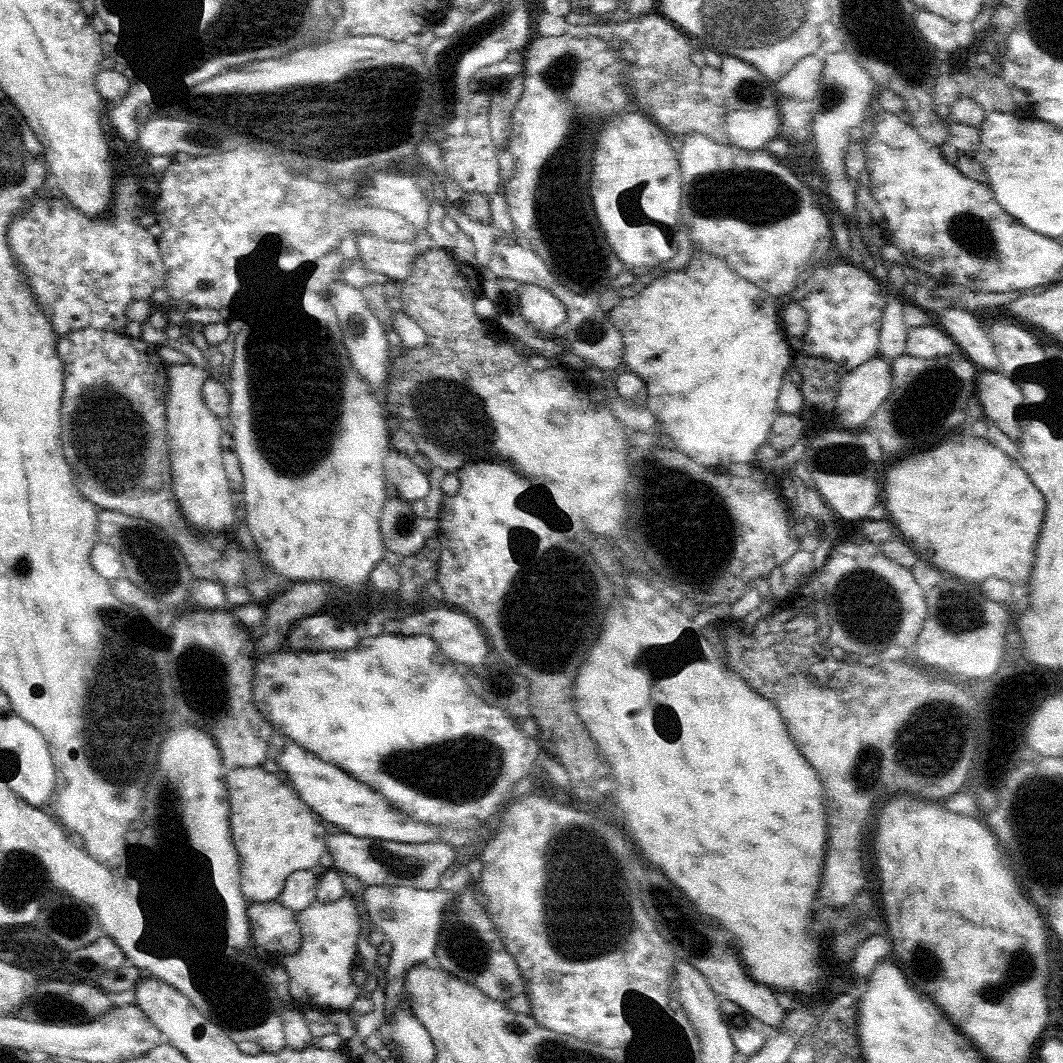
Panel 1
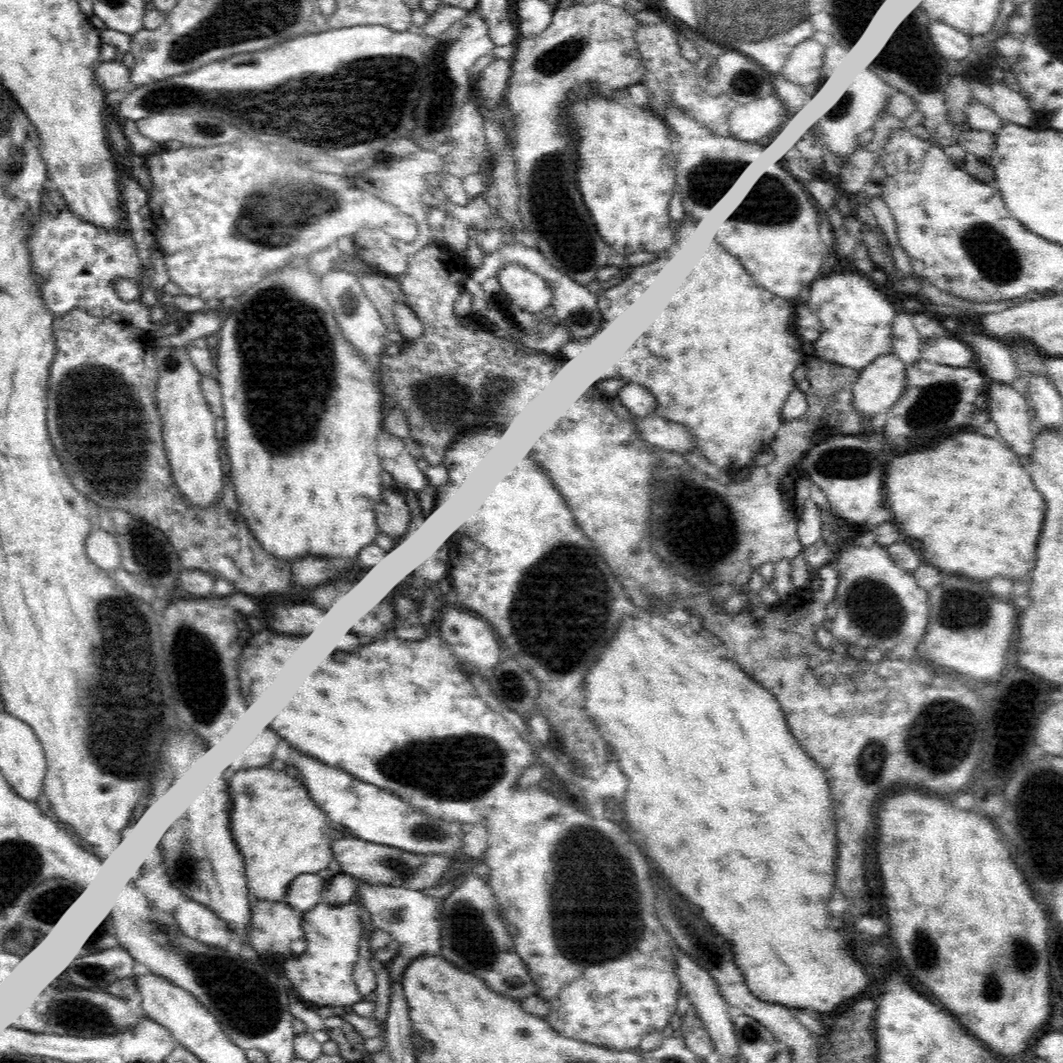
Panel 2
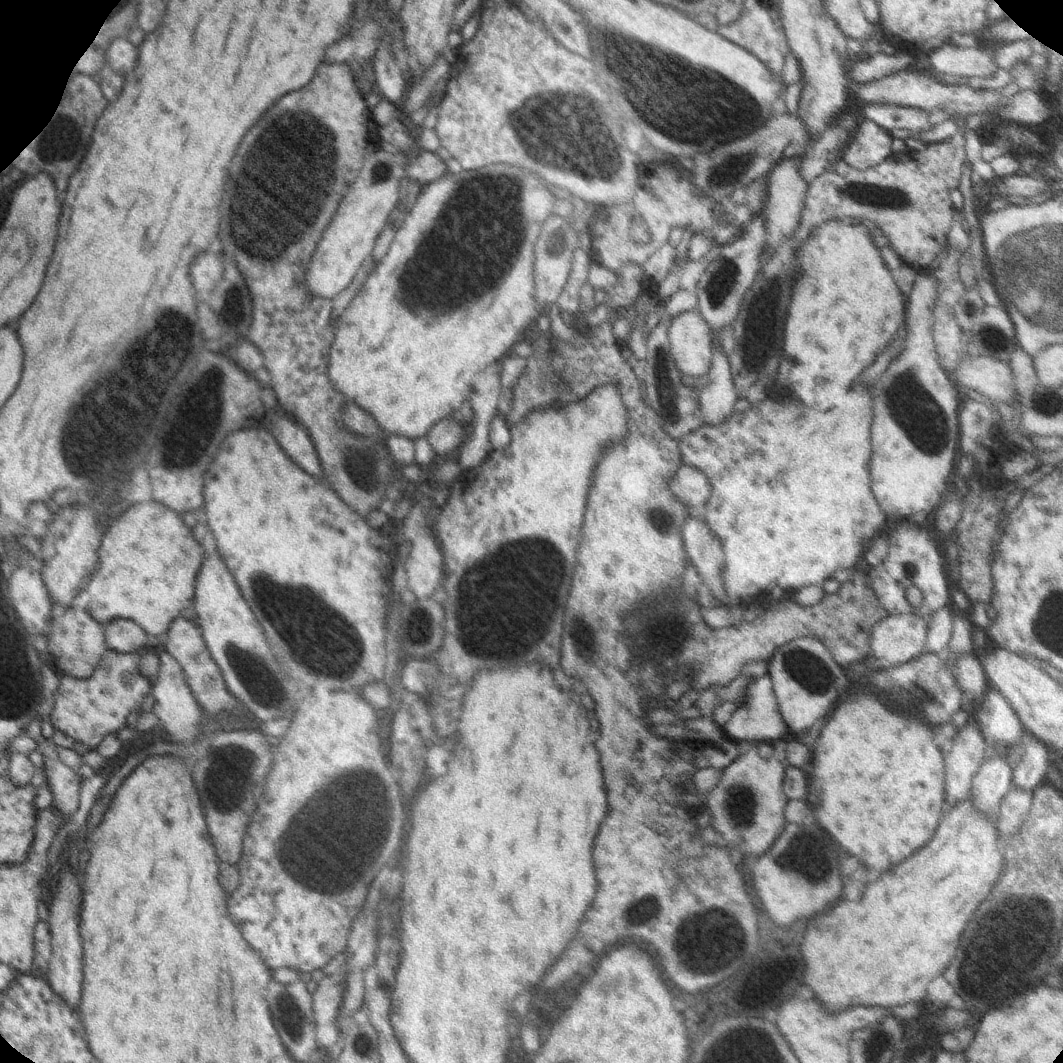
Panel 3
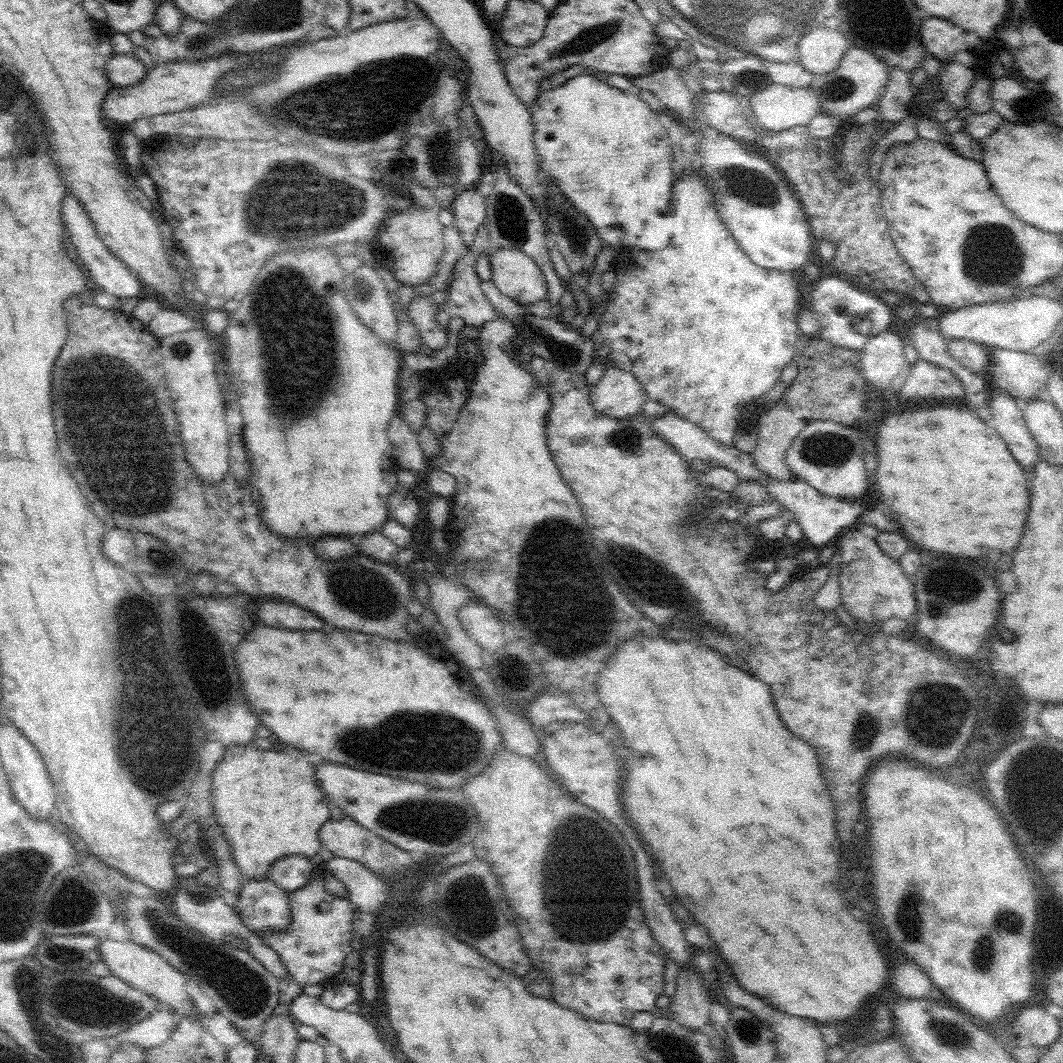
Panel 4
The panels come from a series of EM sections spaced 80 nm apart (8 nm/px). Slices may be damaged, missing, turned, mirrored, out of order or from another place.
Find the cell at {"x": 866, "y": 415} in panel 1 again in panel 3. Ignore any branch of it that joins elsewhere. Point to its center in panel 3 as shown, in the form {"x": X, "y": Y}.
{"x": 899, "y": 639}

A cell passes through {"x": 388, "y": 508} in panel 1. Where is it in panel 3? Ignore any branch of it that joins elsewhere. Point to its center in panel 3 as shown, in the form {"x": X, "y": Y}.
{"x": 444, "y": 436}

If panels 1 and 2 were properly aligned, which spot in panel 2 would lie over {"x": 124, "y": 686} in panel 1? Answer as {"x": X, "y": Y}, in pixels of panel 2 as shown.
{"x": 117, "y": 680}

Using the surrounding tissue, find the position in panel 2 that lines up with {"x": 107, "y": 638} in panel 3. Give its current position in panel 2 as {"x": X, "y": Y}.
{"x": 291, "y": 899}

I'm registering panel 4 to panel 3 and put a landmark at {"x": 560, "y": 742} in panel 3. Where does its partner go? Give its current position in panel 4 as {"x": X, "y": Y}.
{"x": 692, "y": 671}

